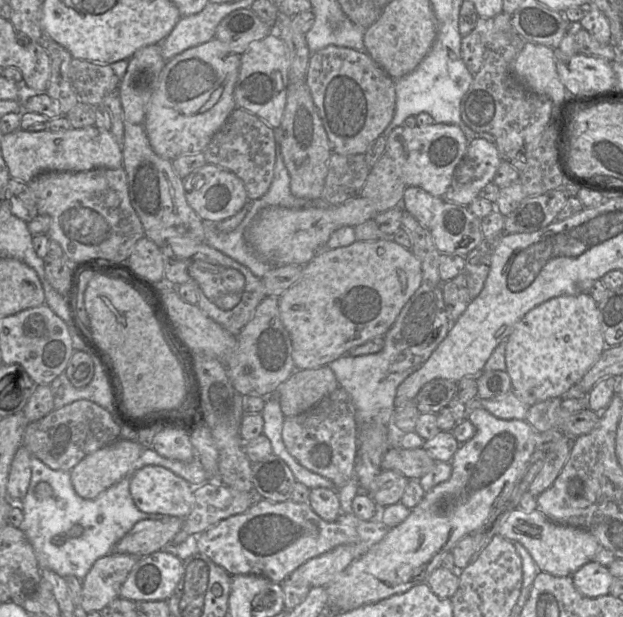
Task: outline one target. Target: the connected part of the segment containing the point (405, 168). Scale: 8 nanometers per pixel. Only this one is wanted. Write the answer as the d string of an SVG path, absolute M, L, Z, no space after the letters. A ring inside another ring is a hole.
M453 124L394 128L386 136L385 154L389 155L406 186L420 187L436 197L444 197L452 180L456 166L463 158L469 139L460 127Z

